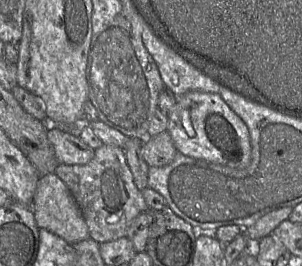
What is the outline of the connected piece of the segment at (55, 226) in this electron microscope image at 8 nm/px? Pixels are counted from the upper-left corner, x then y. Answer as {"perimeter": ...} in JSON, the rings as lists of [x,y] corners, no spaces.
{"perimeter":[[[54,173],[40,176],[32,201],[35,222],[70,244],[90,238],[82,212],[67,185]]]}

